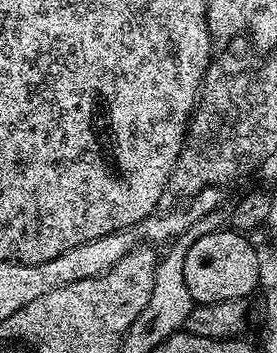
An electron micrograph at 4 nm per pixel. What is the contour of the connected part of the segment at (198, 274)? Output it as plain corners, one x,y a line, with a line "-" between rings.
222,228
203,236
192,245
184,261
183,277
194,303
222,302
236,298
248,299
249,293
261,278
261,262
257,250
244,233
232,228

